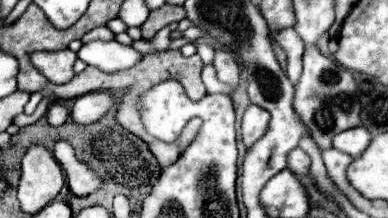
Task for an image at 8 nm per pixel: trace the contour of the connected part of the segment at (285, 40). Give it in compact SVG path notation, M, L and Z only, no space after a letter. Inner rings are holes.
M280 29L280 33L270 33L270 37L286 51L286 59L288 59L288 77L290 81L296 85L296 77L300 77L302 73L302 39L296 35L294 29Z

